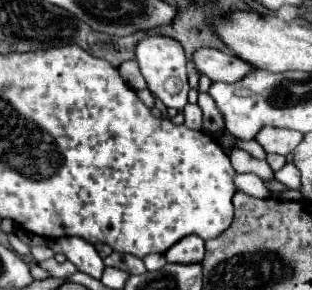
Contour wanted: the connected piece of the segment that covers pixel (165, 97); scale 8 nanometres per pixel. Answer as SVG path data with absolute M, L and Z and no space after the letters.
M146 35L138 41L136 45L136 61L140 65L140 71L148 83L148 89L166 105L166 107L174 107L178 111L184 109L184 105L188 103L188 77L186 77L186 53L182 51L182 45L172 39L172 37L164 37L164 35Z

